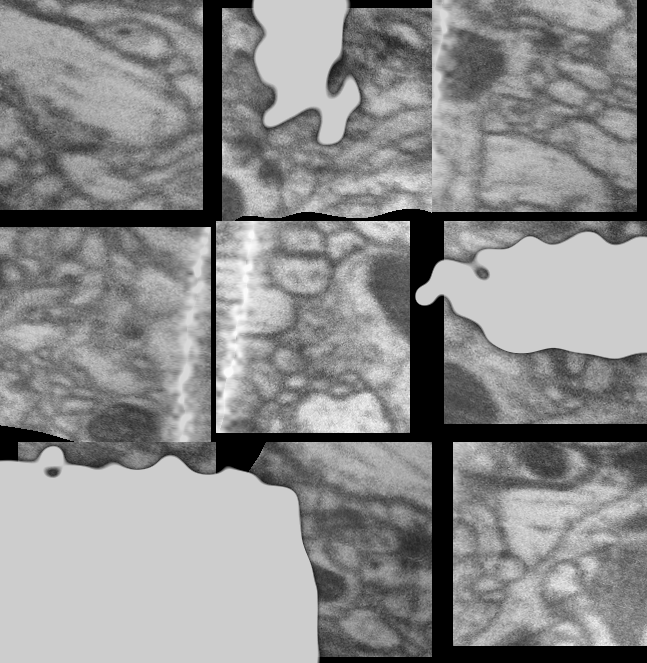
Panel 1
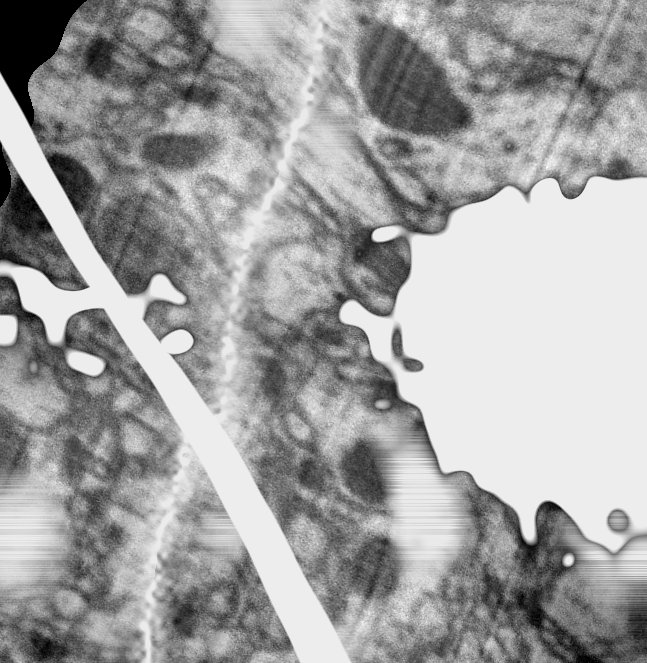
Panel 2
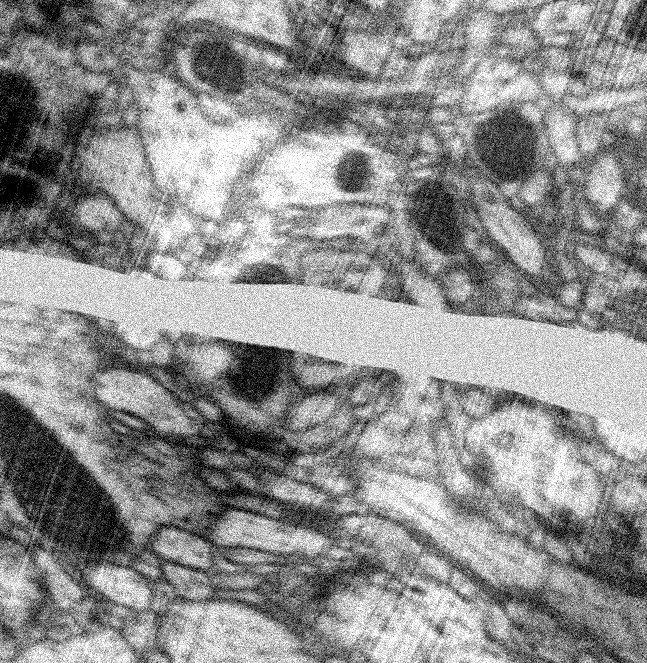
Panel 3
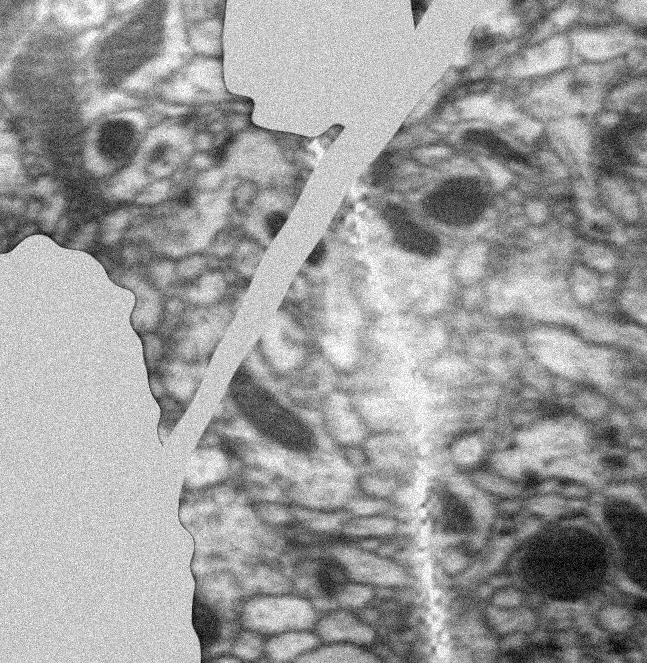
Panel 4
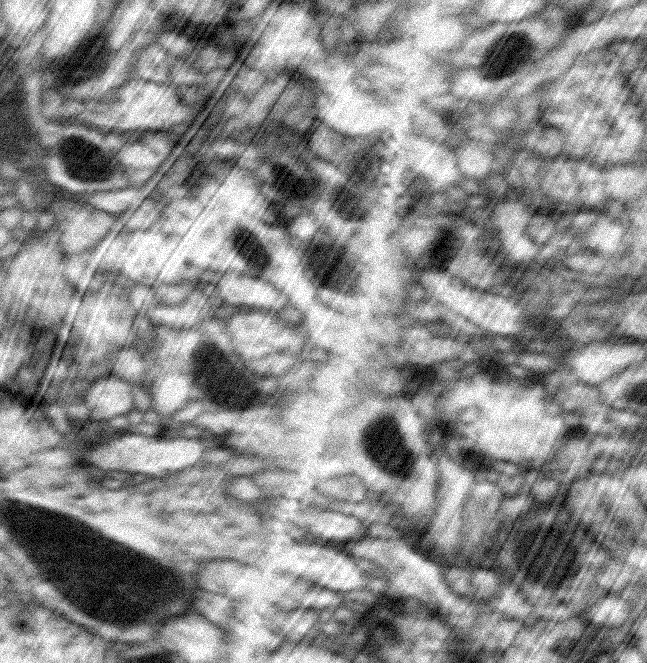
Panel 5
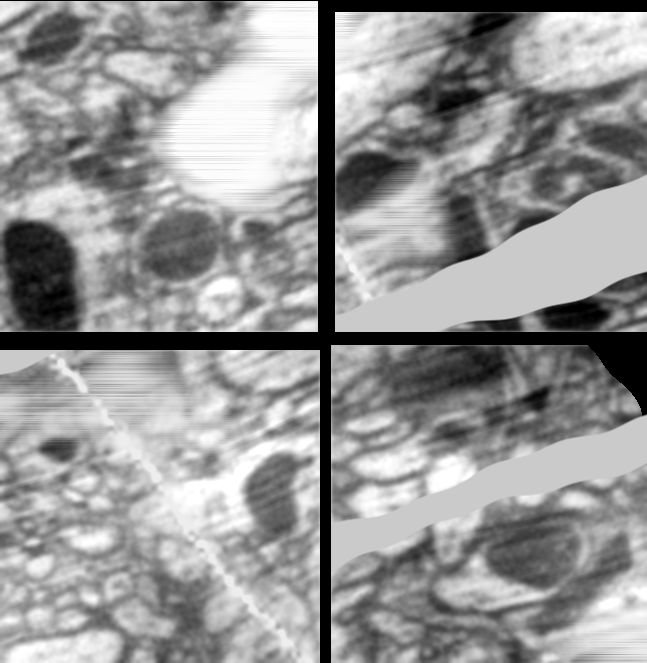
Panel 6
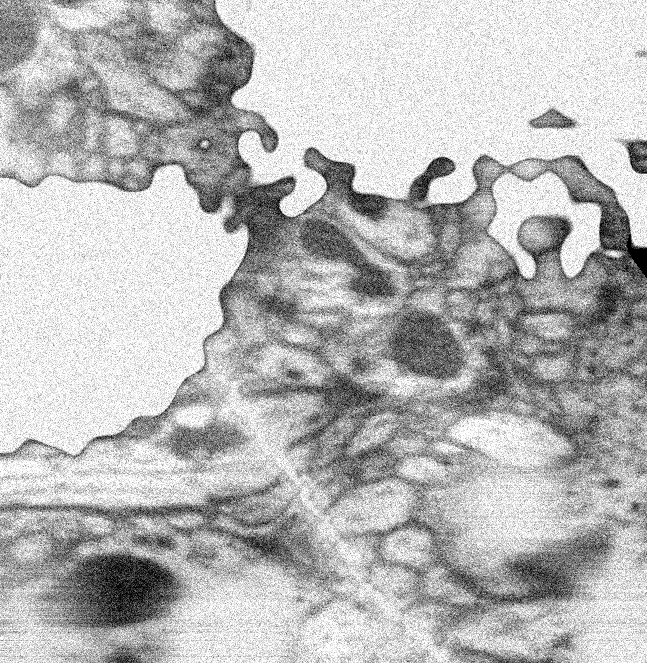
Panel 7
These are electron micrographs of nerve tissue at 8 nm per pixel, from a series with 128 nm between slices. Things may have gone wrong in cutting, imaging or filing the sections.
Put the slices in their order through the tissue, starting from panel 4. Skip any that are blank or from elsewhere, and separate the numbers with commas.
4, 5, 3, 1, 7, 2, 6

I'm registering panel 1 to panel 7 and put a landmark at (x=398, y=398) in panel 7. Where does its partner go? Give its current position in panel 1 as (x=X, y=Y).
(x=475, y=5)

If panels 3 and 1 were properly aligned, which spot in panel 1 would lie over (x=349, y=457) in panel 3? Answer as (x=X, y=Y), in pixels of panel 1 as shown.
(x=157, y=122)

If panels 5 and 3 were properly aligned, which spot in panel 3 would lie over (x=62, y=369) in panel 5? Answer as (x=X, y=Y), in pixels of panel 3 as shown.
(x=119, y=250)

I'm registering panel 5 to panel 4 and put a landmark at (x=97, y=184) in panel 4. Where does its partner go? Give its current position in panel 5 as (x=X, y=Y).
(x=62, y=189)

